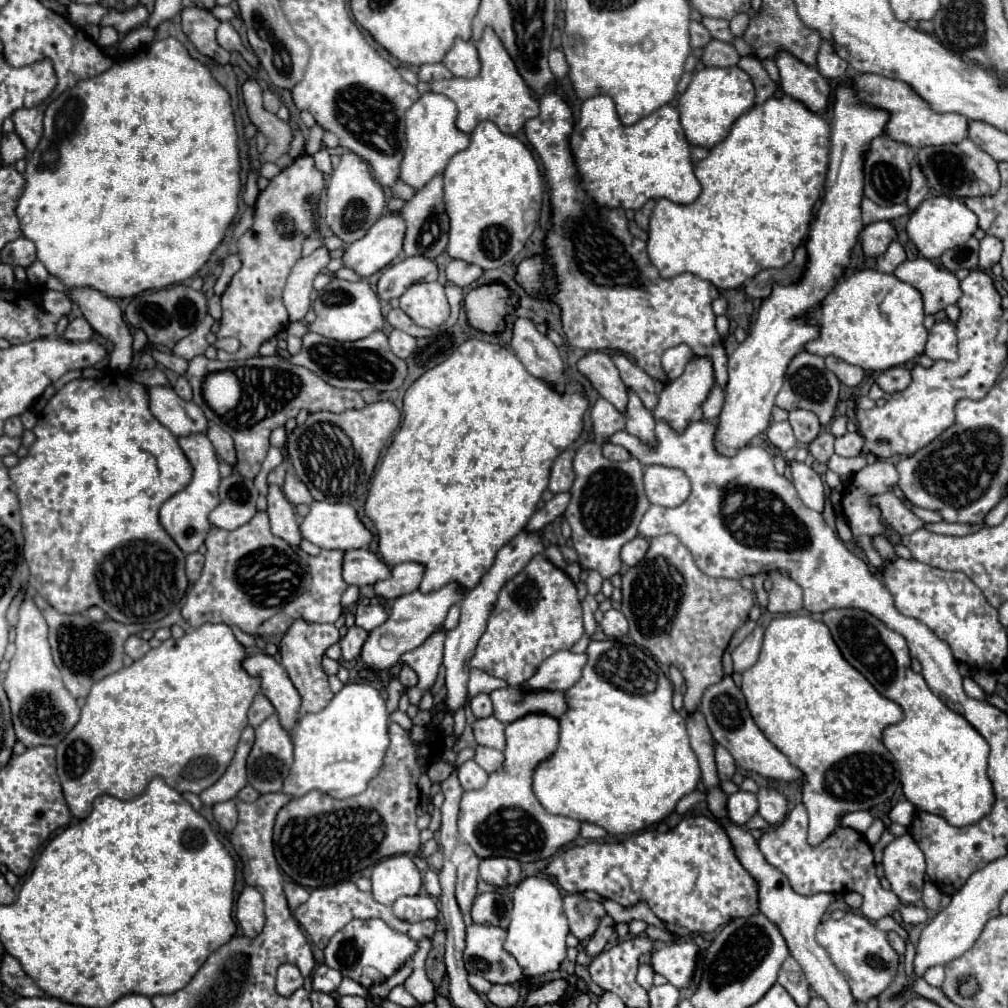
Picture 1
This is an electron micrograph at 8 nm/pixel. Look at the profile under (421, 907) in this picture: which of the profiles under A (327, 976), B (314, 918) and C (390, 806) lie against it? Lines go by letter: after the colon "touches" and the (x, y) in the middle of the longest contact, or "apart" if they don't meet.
A: apart
B: touches (409, 920)
C: apart

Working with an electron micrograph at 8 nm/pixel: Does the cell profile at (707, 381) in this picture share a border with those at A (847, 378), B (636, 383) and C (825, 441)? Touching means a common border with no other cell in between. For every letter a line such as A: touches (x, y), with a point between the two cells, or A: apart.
A: apart
B: touches (657, 400)
C: apart

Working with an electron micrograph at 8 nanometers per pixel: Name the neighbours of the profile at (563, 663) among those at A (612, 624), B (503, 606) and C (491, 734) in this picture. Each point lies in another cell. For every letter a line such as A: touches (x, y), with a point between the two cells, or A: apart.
A: apart
B: touches (541, 662)
C: apart

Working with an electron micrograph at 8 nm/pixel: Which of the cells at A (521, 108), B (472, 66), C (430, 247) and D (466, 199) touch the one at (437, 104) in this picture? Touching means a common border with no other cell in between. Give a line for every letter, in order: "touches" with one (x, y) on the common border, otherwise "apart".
A: touches (455, 107)
B: apart
C: touches (428, 182)
D: touches (456, 153)

